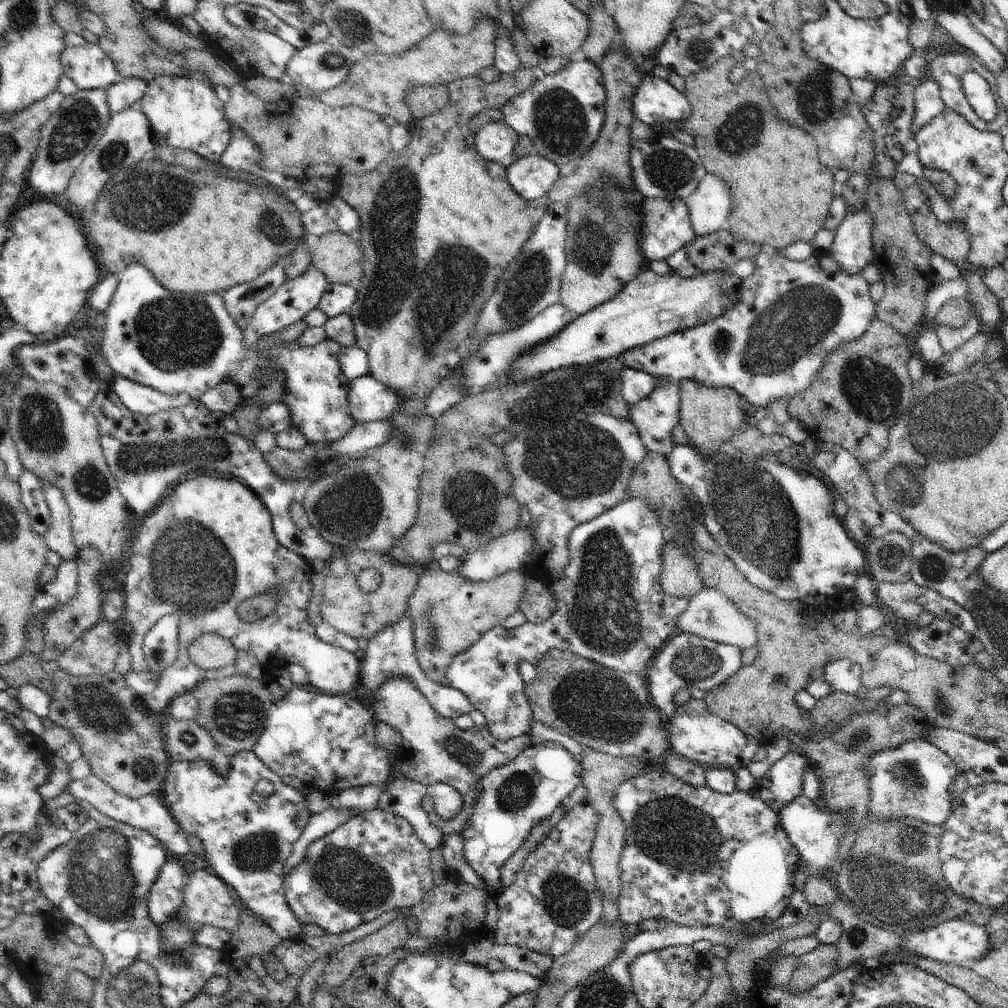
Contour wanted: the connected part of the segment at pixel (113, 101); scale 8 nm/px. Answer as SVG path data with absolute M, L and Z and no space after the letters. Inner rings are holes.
M126 77L109 86L107 103L111 116L126 107L130 107L130 104L134 104L136 100L140 100L144 96L147 86L148 82L138 77Z

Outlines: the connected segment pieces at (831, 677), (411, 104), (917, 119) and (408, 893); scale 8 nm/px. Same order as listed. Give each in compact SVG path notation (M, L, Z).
M838 659L826 665L822 677L830 683L831 692L861 693L861 666L850 659Z
M422 85L413 88L404 97L404 102L414 118L426 118L446 106L448 91L447 85Z
M930 78L924 80L915 88L914 93L915 113L911 124L911 135L917 136L919 130L942 111L946 110L944 101L941 99L939 82Z
M379 806L376 809L364 811L359 815L352 817L346 824L339 826L330 834L311 842L307 846L305 855L301 858L300 862L283 877L283 883L286 902L298 922L302 924L302 926L317 924L326 932L335 935L348 932L361 924L372 922L380 915L389 913L390 911L400 911L401 909L407 911L408 909L413 909L415 906L418 906L421 902L426 900L426 896L432 892L433 887L435 886L434 881L432 880L429 848L422 842L422 839L418 838L418 835L414 832L411 824L404 817L399 817L395 814L383 811Z

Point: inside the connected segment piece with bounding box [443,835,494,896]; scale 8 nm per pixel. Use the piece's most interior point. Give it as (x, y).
(456, 862)

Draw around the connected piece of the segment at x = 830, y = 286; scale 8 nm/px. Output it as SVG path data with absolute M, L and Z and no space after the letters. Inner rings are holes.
M760 251L752 260L755 264L754 272L742 281L739 299L732 310L729 310L726 314L723 314L712 322L670 334L670 336L665 336L656 341L649 342L648 345L629 350L622 355L624 364L657 378L657 385L646 398L636 404L627 405L627 418L632 421L632 424L636 425L636 428L639 430L642 444L646 447L647 451L660 453L666 457L675 447L671 439L671 432L678 423L678 394L679 384L682 379L694 379L710 388L728 387L734 389L740 396L746 398L752 406L766 407L767 404L773 400L790 400L795 394L804 390L812 382L814 373L820 370L826 357L833 350L836 350L839 346L845 345L847 342L858 340L858 338L868 330L871 322L876 318L877 306L870 296L869 284L862 278L861 273L848 274L845 270L842 270L842 267L834 267L832 256L829 252L815 251L812 253L812 256L809 256L806 260L795 261L782 256L782 253L779 253L779 251L775 251L773 254Z

